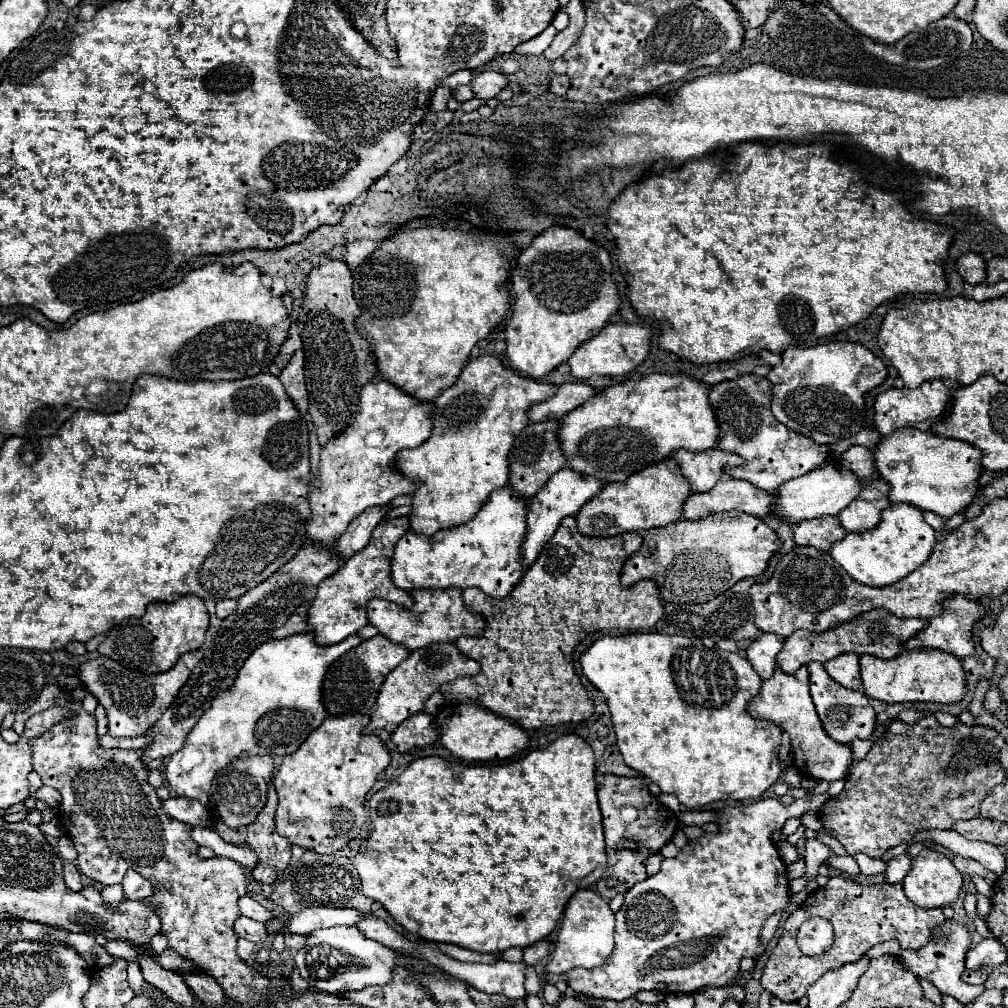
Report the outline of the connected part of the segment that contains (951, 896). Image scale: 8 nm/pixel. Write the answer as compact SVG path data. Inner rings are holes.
M924 848L914 858L912 870L904 876L902 888L904 888L906 896L920 908L944 908L944 906L950 906L958 898L960 888L962 888L962 874L956 870L956 866L944 854Z

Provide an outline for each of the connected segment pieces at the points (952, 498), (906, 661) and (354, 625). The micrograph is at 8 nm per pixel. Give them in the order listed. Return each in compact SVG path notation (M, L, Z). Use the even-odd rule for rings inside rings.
M900 428L900 430L894 430L890 436L884 436L874 446L872 454L874 454L876 470L890 486L888 498L892 504L908 502L908 504L920 506L920 510L930 510L944 518L950 518L956 512L962 512L972 502L974 494L978 492L978 476L982 472L980 450L962 440L936 436L932 432L922 432L922 430L914 430L914 428Z
M904 650L896 658L882 660L876 656L860 656L860 672L864 694L884 702L940 702L940 704L954 704L958 702L966 688L964 688L964 670L956 656L950 652L940 650Z
M396 518L386 524L378 524L372 532L370 544L364 550L356 552L352 558L348 558L338 568L336 574L320 582L318 594L308 610L308 620L306 620L306 624L314 630L314 642L318 646L338 644L344 638L356 634L360 628L364 628L368 624L366 604L370 598L384 598L404 608L412 604L410 594L400 592L400 588L396 588L390 580L390 558L396 542L406 534L406 530L408 530L408 518Z

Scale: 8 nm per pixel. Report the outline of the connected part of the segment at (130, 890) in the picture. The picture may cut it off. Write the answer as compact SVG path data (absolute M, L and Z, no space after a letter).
M134 870L126 872L122 886L124 886L124 898L130 898L130 900L142 900L156 894L156 888L152 886L152 882L148 882L144 876L140 876Z

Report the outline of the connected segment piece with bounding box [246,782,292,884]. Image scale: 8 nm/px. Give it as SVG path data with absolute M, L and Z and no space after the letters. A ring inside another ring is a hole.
M272 782L268 794L270 796L264 810L248 826L248 834L246 834L246 842L258 854L258 866L252 870L252 880L262 884L276 882L276 878L282 876L282 872L286 870L292 854L290 852L292 846L288 844L288 840L284 840L274 828L274 812L278 806L278 798Z

